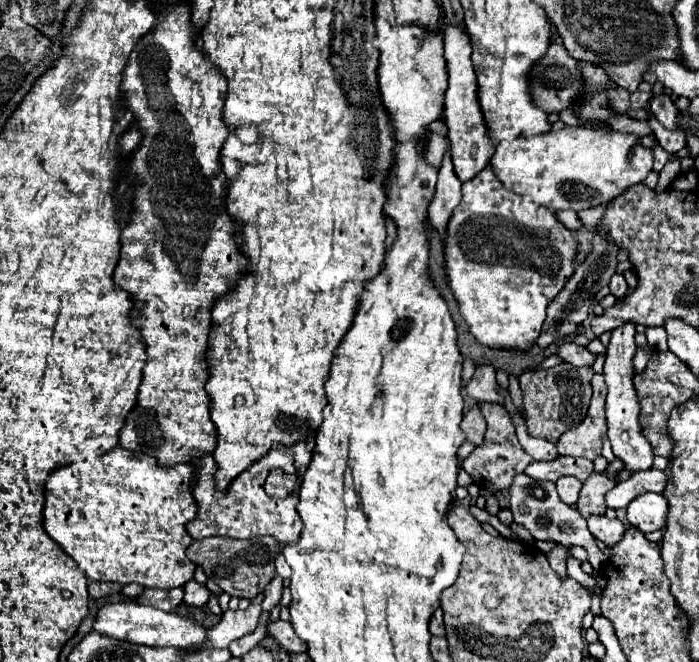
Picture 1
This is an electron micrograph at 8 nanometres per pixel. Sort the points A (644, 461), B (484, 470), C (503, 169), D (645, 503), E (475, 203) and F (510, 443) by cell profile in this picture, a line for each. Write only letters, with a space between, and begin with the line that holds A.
A
B F
C
D
E

